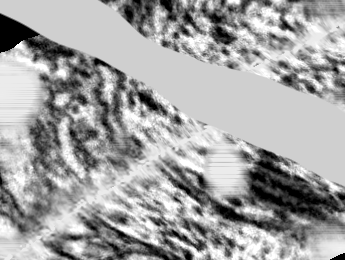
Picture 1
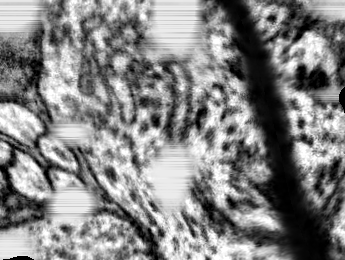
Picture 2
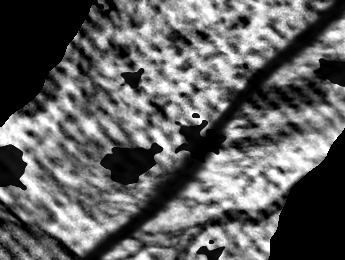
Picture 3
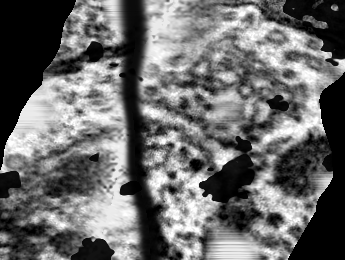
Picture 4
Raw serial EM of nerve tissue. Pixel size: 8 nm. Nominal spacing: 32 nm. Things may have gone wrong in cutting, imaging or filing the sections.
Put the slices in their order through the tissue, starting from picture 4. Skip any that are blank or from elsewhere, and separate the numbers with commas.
4, 1, 2, 3

